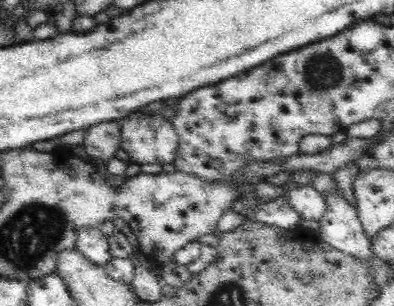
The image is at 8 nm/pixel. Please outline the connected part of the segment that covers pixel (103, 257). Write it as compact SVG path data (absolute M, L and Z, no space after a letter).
M94 228L94 230L80 230L76 238L78 252L94 266L105 267L110 263L112 253L110 253L110 243L108 238Z

